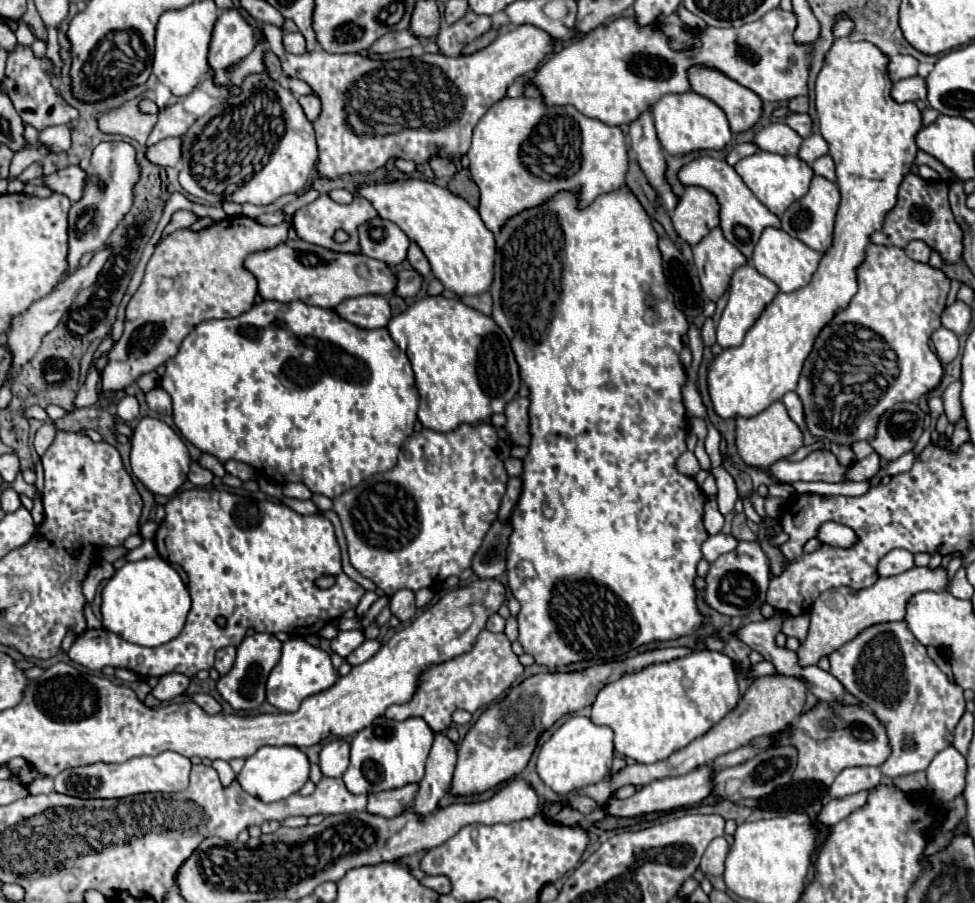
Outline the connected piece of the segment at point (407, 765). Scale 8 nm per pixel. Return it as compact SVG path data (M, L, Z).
M385 716L377 718L371 726L353 736L351 762L343 774L347 790L351 794L373 794L403 788L407 784L419 784L425 774L425 762L433 738L435 734L423 718L407 718L407 722L395 722Z

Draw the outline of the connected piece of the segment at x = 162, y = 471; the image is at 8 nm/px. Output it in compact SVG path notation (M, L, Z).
M149 416L141 418L131 438L131 470L151 494L159 494L159 496L175 494L181 488L181 484L187 480L189 464L191 458L187 446L175 434L175 430L171 430L165 422L157 418L149 418Z

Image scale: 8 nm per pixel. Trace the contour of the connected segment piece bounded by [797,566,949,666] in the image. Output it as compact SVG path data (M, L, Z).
M913 566L911 570L907 570L903 574L879 578L873 586L863 588L863 590L849 590L847 586L841 586L841 588L831 588L831 590L823 592L809 610L811 626L809 626L807 640L797 650L799 662L803 662L803 666L817 664L821 656L831 654L831 650L837 650L841 644L853 640L865 628L873 626L873 624L881 624L881 622L903 620L905 606L913 594L923 592L923 590L941 592L947 586L949 586L949 580L947 580L947 570L943 566L939 566L939 568Z

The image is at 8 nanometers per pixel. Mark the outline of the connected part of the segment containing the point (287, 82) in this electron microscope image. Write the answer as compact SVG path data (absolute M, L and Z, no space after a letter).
M281 75L279 83L287 90L291 90L297 98L307 94L315 94L307 83L295 77L284 77Z

